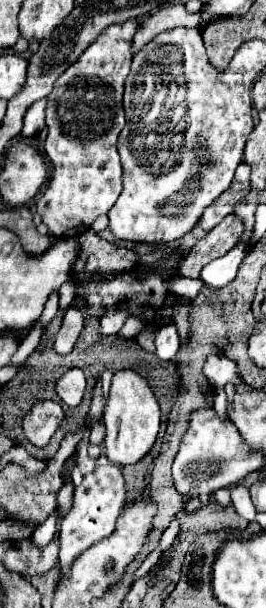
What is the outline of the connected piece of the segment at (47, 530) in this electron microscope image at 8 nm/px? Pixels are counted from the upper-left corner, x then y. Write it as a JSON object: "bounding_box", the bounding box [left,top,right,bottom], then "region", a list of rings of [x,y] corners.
{"bounding_box":[29,510,59,548],"region":[[[55,510],[43,524],[39,524],[35,528],[35,532],[31,534],[29,542],[35,546],[35,548],[45,548],[45,544],[51,542],[55,530],[57,530],[57,520],[59,520],[59,510]]]}

